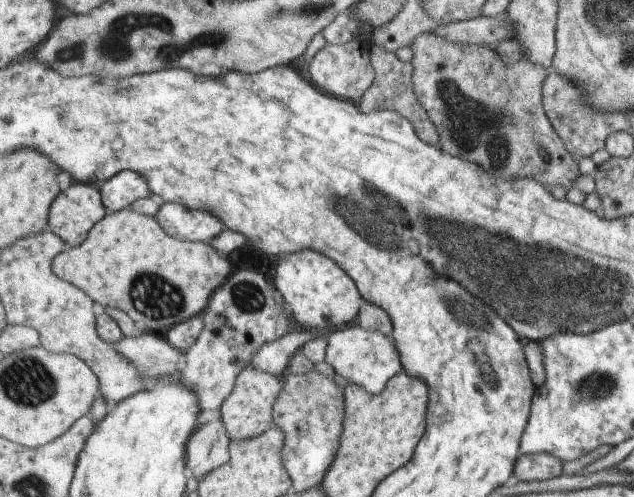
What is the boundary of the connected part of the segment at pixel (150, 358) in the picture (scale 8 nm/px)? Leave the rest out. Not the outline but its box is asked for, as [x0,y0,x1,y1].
[116,331,184,379]

